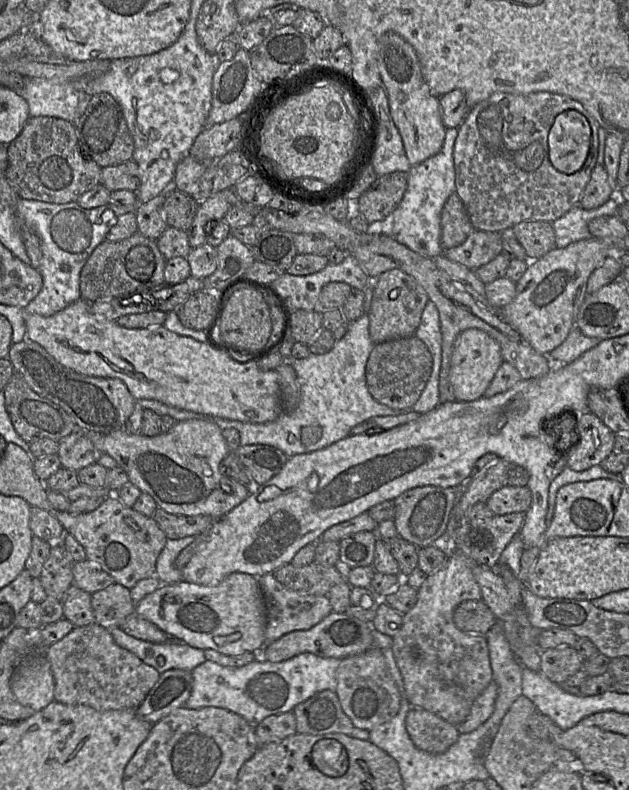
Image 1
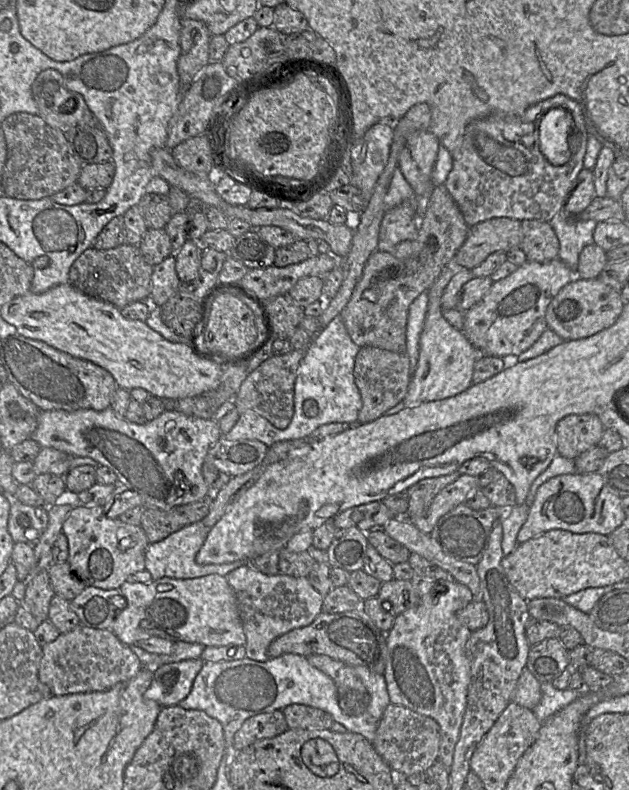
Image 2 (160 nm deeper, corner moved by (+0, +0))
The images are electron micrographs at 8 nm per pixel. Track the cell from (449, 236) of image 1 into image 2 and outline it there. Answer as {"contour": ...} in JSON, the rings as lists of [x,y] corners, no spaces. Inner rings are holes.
{"contour":[[[444,185],[435,187],[429,200],[421,201],[424,202],[416,238],[420,247],[418,254],[399,259],[388,252],[374,251],[349,302],[339,314],[351,340],[360,348],[376,347],[406,353],[406,326],[411,303],[422,292],[427,292],[468,236],[469,226]]]}

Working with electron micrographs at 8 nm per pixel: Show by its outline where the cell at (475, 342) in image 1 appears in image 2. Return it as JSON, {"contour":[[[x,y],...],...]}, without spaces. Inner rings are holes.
{"contour":[[[452,259],[427,290],[428,305],[419,340],[419,358],[402,401],[405,407],[414,407],[422,403],[456,396],[473,384],[474,365],[481,354],[462,331],[453,327],[443,318],[440,302],[445,287],[458,272],[458,266]]]}

